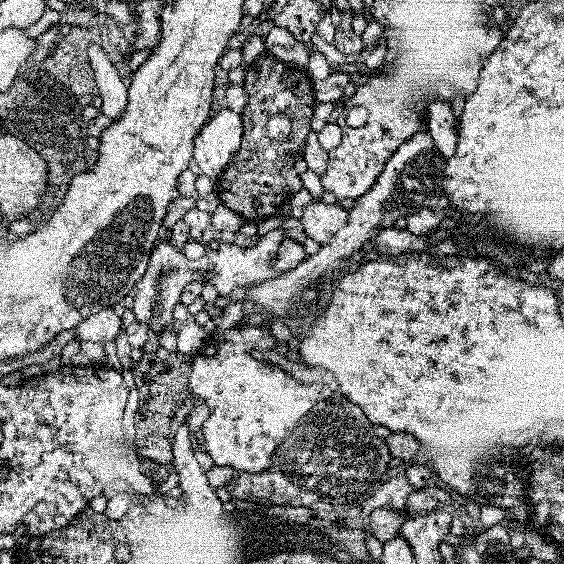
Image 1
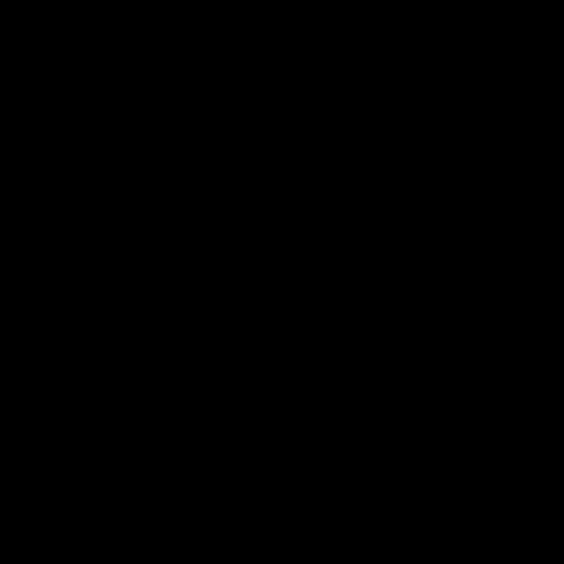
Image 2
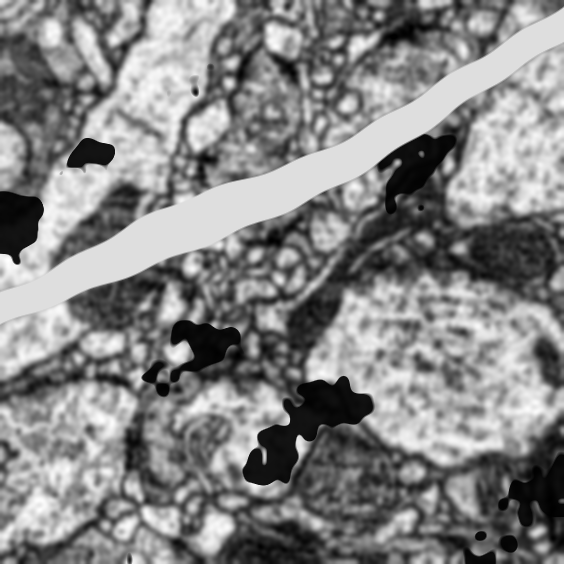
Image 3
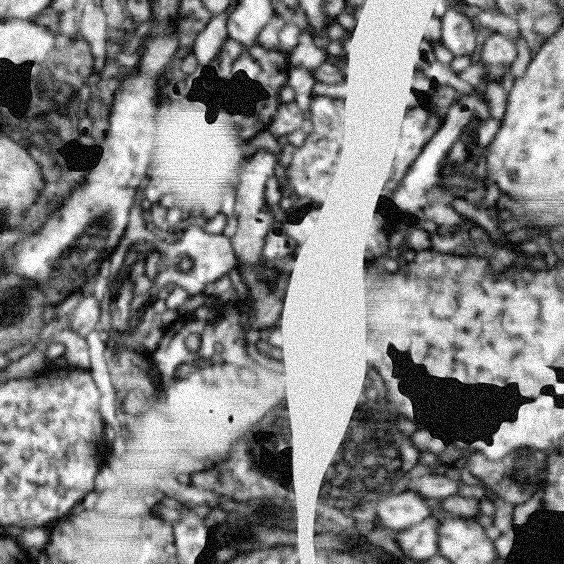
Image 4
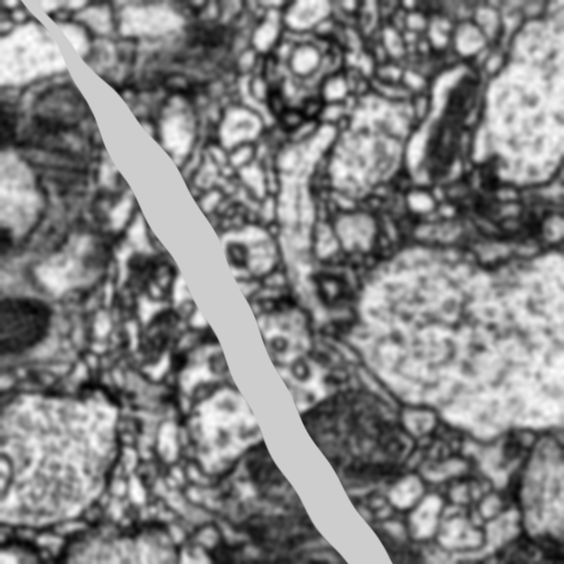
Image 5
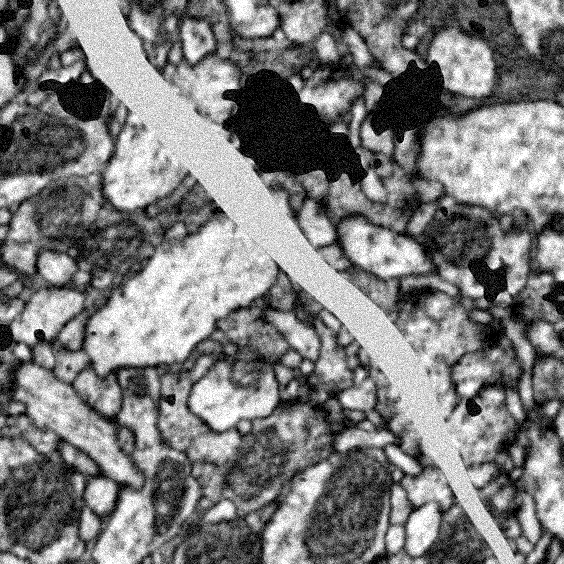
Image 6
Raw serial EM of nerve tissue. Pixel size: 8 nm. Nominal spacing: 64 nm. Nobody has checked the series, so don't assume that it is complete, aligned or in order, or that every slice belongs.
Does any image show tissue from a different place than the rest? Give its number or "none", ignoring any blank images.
6

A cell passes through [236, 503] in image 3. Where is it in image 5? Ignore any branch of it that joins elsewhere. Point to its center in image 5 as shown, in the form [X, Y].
[193, 473]

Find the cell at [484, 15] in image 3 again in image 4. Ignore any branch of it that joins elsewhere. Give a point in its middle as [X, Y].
[498, 51]

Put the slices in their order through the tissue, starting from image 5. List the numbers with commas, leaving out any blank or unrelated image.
5, 4, 1, 3

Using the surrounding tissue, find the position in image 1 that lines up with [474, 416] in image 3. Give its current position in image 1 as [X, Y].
[467, 404]

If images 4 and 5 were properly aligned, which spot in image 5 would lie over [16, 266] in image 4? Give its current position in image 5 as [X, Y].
[16, 285]

